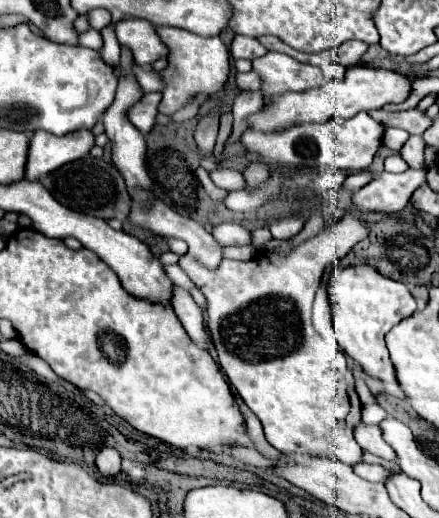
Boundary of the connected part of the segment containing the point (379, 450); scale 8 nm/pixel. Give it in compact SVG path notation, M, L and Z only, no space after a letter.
M361 424L355 428L355 438L359 442L359 446L383 460L389 462L397 462L397 456L393 452L393 448L383 440L381 436L381 428L379 426L369 426L369 424Z

